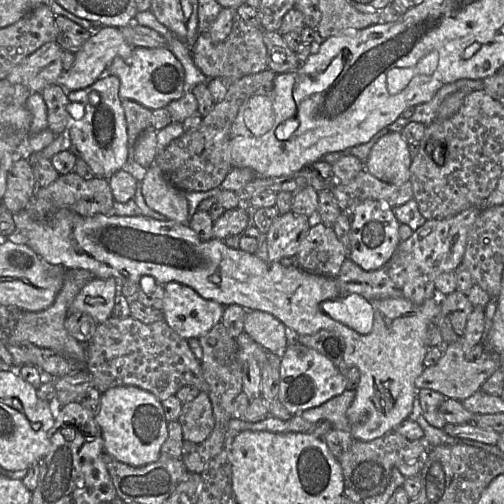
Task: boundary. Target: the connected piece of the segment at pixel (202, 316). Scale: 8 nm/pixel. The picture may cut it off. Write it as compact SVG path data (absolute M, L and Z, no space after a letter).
M179 282L164 286L164 320L180 337L200 338L221 322L224 305L201 297Z

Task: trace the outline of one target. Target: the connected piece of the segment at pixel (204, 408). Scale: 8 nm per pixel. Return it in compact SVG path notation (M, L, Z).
M200 391L194 400L182 404L178 422L182 426L184 441L200 443L207 439L215 425L208 394Z

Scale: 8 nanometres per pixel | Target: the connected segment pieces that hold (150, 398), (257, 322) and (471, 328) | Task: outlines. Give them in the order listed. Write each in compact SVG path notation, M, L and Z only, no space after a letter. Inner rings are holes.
M117 386L102 393L95 412L104 451L116 460L133 467L153 463L161 456L161 447L168 437L168 421L161 401L151 392L137 386Z
M248 310L244 332L268 353L282 354L290 342L291 332L280 320L261 310Z
M474 306L470 314L463 336L454 343L446 346L440 360L431 366L426 366L415 380L415 387L419 390L428 388L443 394L446 398L463 401L475 392L500 369L500 361L493 355L483 353L478 360L469 360L468 352L477 344L485 344L486 323L485 308Z

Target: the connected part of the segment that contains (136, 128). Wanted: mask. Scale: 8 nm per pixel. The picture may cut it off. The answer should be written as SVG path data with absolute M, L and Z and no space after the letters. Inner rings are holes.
M122 100L121 103L127 124L127 165L128 163L135 161L134 149L140 135L152 127L152 110L132 100Z

